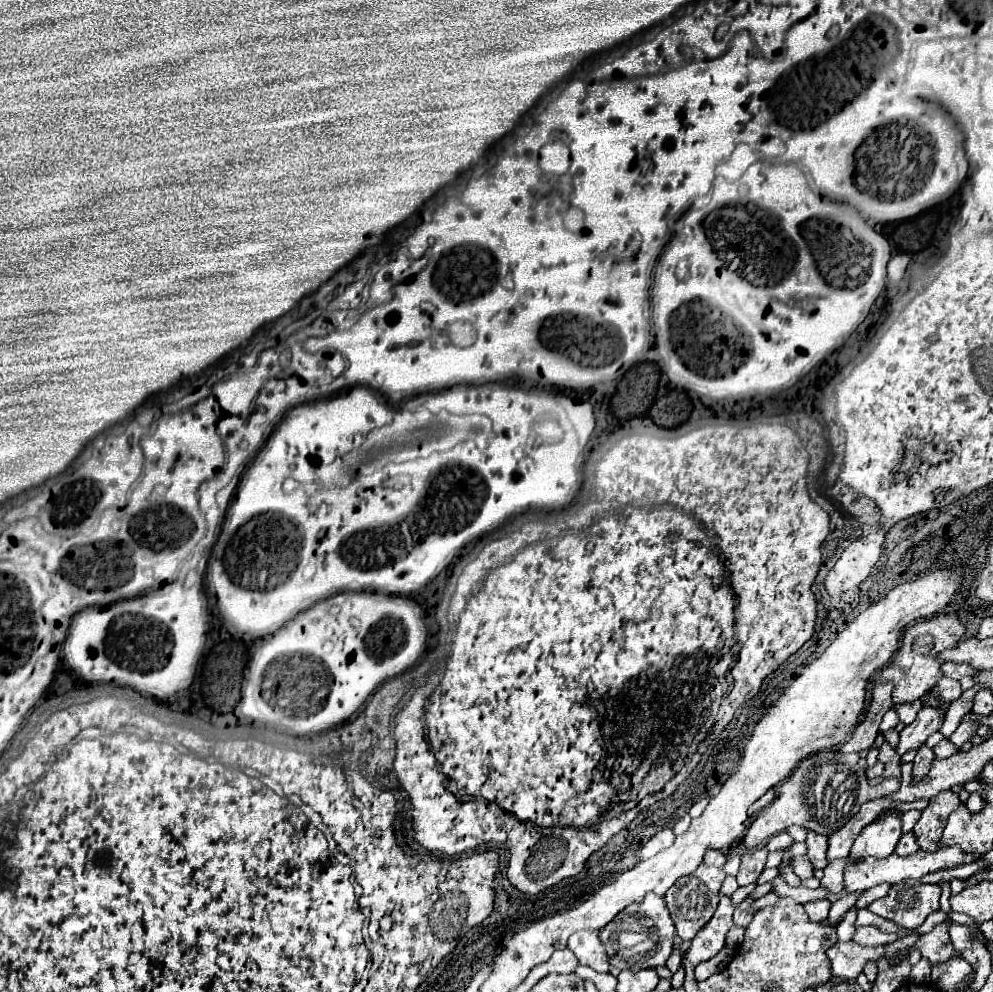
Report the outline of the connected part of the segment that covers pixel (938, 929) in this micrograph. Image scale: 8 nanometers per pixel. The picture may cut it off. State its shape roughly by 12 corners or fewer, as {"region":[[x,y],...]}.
{"region":[[937,924],[921,934],[911,948],[895,956],[919,950],[931,966],[959,956],[951,944],[949,924]]}

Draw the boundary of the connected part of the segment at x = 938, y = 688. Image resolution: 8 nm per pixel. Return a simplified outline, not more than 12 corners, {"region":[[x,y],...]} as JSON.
{"region":[[943,677],[930,691],[947,703],[961,694],[958,680]]}

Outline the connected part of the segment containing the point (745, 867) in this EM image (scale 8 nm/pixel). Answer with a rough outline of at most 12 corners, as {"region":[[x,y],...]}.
{"region":[[759,846],[741,856],[737,884],[755,884],[767,862]]}

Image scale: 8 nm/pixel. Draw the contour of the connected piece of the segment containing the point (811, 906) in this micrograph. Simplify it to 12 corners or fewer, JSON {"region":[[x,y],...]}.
{"region":[[829,900],[807,902],[805,912],[811,922],[825,920]]}

